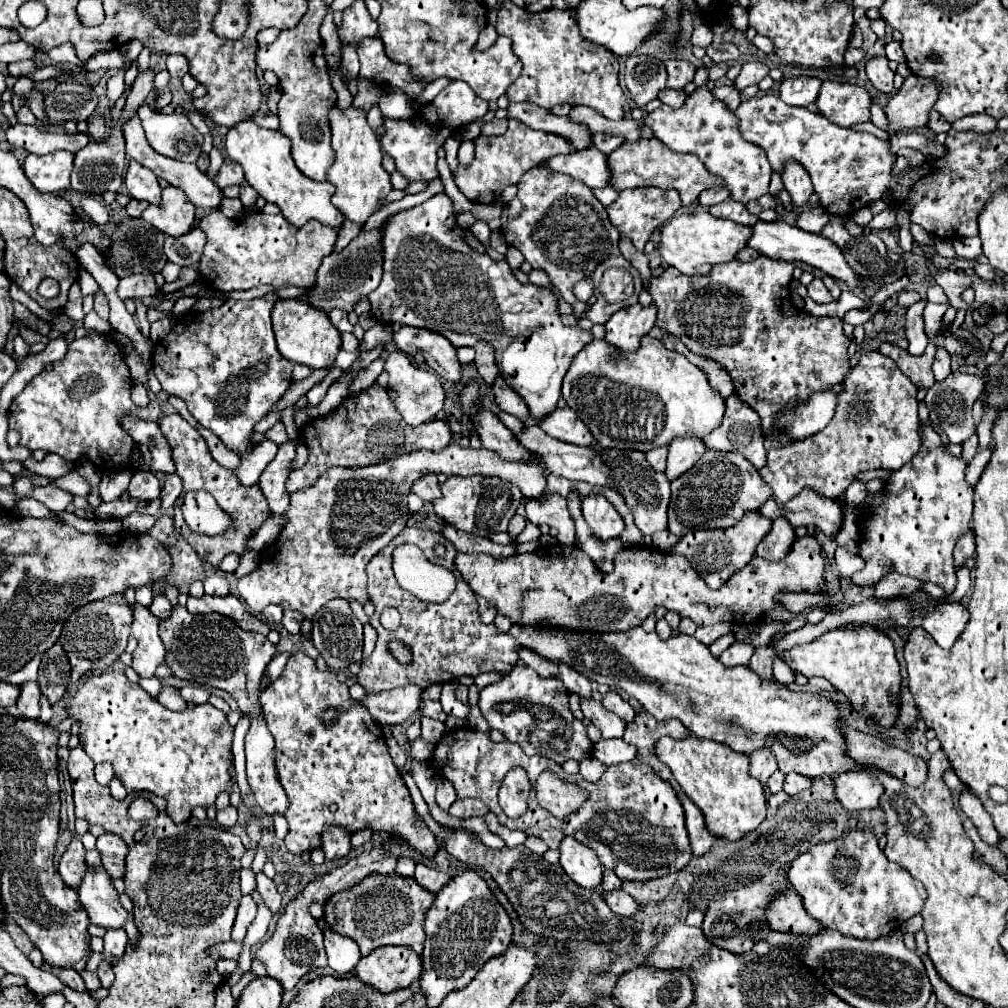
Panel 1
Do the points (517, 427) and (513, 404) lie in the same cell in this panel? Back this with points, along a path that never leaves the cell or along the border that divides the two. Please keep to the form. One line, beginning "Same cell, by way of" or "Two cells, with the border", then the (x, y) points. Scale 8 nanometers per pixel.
Two cells, with the border (501, 411), (509, 413), (513, 415), (513, 417), (517, 417), (517, 419), (526, 422)

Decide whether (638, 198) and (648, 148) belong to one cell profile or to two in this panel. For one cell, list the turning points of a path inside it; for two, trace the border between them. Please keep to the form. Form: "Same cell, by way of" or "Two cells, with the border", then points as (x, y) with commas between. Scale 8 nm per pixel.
Two cells, with the border (619, 192), (633, 190), (637, 187), (652, 186), (659, 187), (662, 190), (674, 189), (680, 193), (683, 209)

